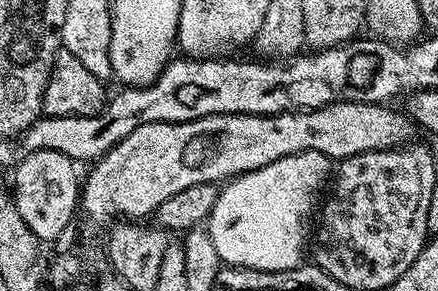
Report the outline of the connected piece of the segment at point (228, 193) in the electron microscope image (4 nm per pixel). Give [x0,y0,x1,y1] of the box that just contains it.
[206,152,330,272]

